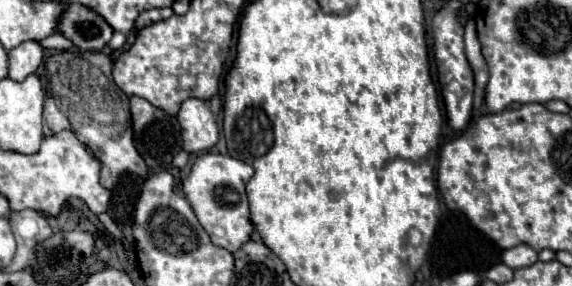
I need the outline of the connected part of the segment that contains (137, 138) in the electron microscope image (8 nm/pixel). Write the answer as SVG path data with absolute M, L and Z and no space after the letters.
M132 96L130 98L130 112L132 112L132 130L134 130L134 144L138 154L144 158L148 170L158 172L170 168L172 158L180 152L182 148L182 138L180 138L180 126L174 116L168 116L164 110L152 106L144 98Z

